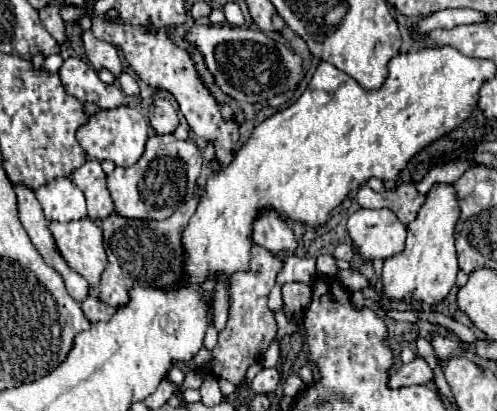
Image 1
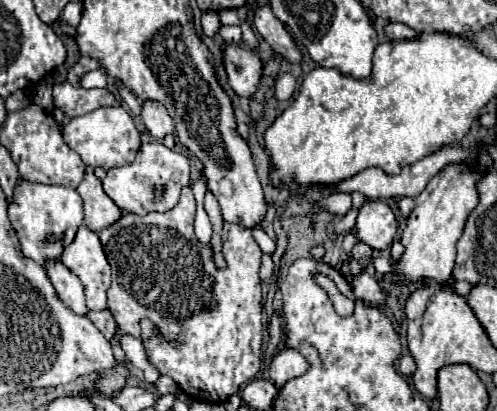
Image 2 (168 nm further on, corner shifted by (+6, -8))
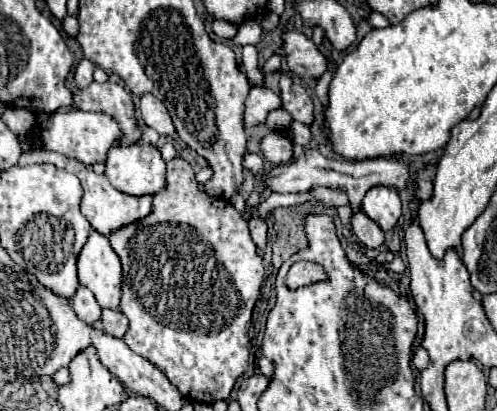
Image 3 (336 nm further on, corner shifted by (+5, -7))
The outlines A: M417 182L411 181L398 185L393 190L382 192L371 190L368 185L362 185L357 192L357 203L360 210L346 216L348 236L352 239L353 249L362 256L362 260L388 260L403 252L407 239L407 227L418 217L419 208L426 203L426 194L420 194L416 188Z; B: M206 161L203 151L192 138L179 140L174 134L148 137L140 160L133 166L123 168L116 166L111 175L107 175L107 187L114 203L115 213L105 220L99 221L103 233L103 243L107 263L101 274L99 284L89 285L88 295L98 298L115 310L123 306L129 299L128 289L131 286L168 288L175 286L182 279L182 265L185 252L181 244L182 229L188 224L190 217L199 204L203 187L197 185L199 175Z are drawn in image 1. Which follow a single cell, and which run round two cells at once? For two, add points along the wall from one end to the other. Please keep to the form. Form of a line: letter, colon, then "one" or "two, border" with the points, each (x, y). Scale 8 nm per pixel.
A: two, border (361, 207), (371, 209), (387, 207), (406, 227)
B: two, border (198, 186), (195, 194), (165, 219), (132, 219), (114, 213)

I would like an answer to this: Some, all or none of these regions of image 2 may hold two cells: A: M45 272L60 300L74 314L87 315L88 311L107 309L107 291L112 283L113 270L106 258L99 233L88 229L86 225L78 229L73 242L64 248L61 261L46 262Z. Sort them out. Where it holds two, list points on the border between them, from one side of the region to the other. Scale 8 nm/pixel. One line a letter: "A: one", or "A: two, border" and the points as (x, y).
A: two, border (61, 261), (81, 283), (85, 306), (88, 310)

